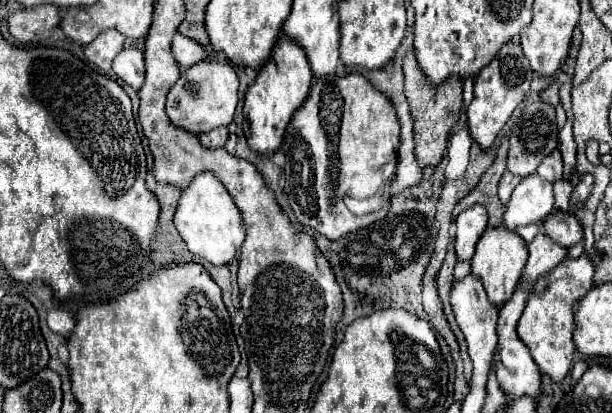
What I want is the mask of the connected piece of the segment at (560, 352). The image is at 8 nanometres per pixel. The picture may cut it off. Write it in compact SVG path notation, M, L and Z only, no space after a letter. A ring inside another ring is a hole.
M586 255L574 261L564 259L552 273L548 273L544 279L538 281L536 289L526 301L526 309L518 321L518 337L530 349L532 359L540 367L540 373L552 377L552 381L562 381L572 367L574 357L572 309L574 303L580 297L584 297L592 285L594 285L594 265Z

